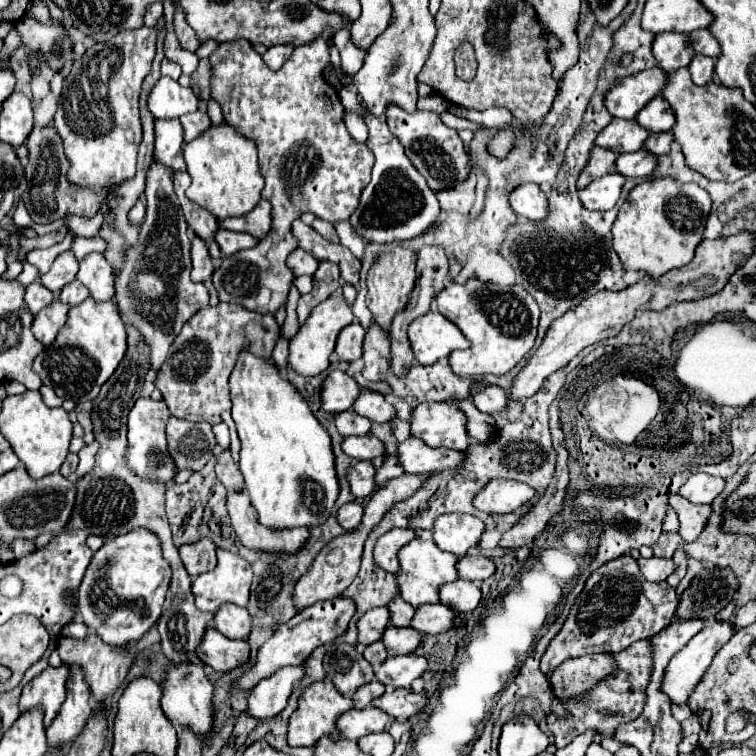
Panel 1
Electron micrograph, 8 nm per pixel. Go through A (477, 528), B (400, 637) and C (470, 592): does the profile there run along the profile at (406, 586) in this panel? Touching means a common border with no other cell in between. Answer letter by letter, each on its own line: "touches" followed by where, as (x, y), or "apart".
A: touches (444, 549)
B: apart
C: touches (443, 585)

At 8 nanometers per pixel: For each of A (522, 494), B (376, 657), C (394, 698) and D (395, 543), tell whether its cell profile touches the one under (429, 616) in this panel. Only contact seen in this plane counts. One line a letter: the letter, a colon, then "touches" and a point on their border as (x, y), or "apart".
A: apart
B: apart
C: apart
D: apart

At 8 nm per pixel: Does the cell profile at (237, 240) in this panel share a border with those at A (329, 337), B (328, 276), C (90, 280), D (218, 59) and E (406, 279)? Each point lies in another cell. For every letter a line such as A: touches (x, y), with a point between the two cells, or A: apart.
A: apart
B: apart
C: apart
D: touches (241, 249)
E: apart

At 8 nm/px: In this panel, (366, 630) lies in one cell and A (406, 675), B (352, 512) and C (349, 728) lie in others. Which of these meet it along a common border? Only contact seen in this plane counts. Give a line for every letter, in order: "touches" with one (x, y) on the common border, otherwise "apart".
A: apart
B: apart
C: apart

